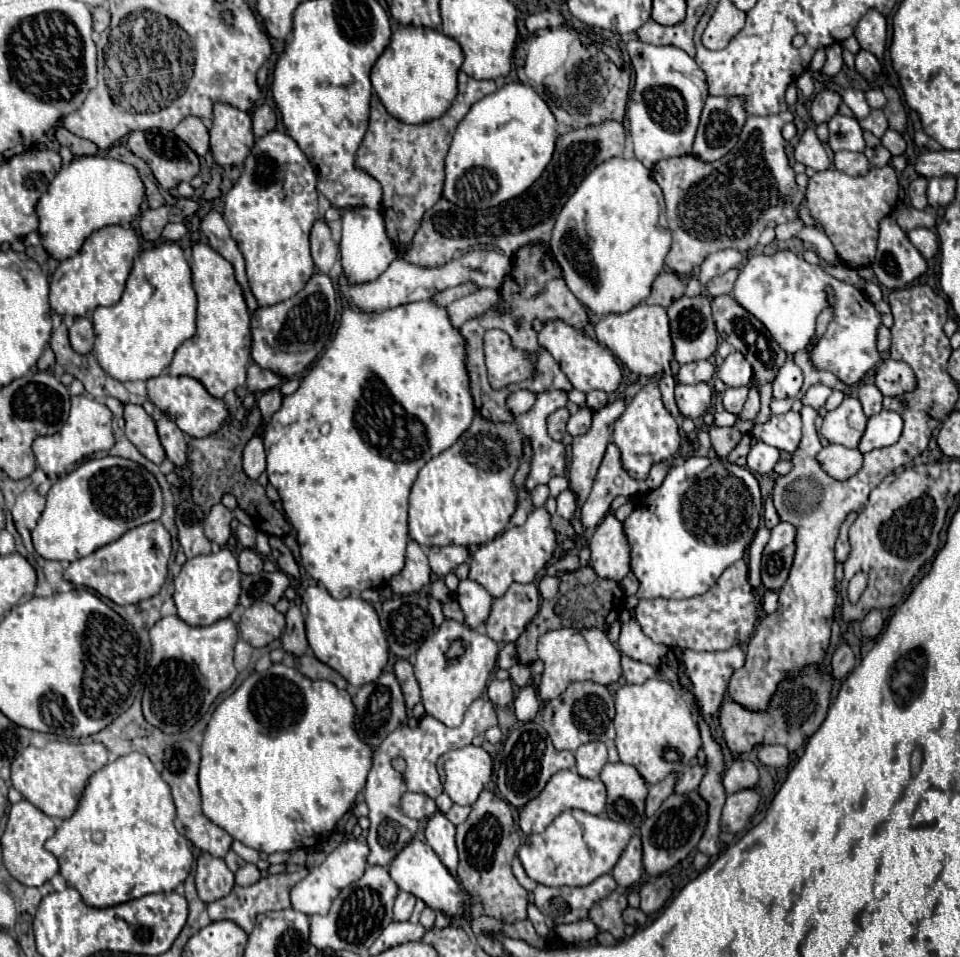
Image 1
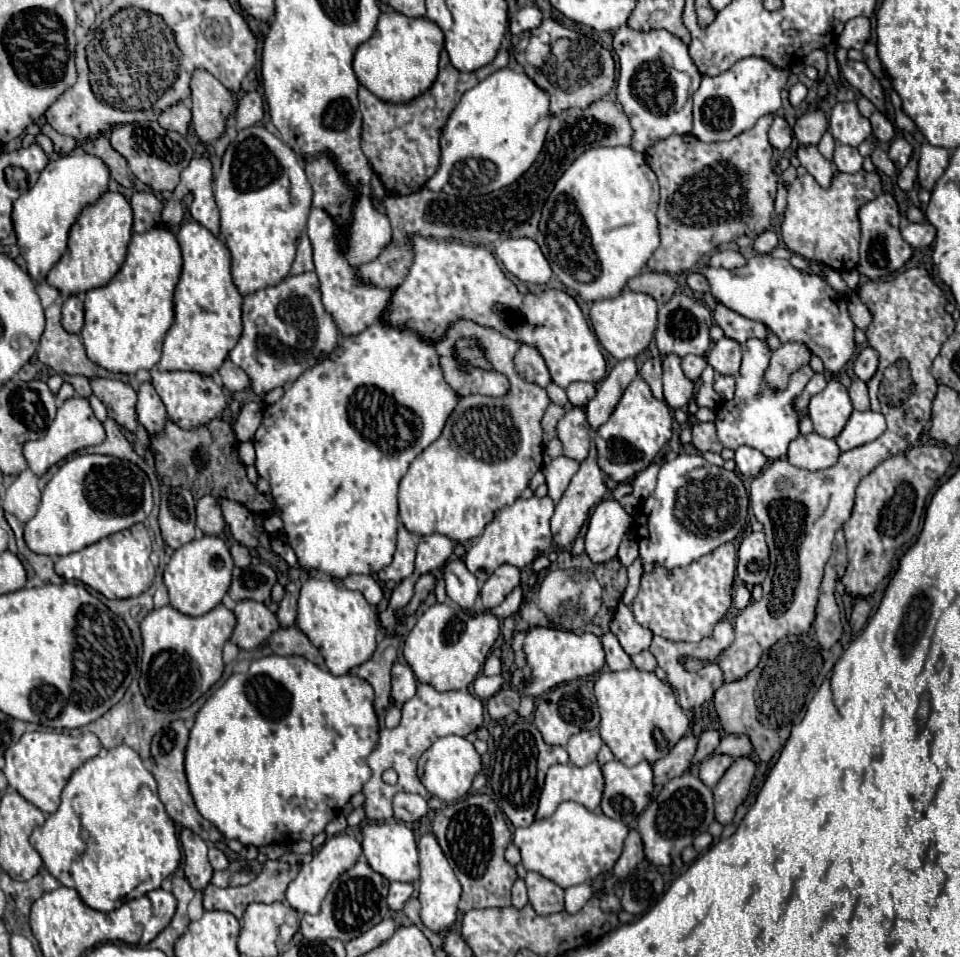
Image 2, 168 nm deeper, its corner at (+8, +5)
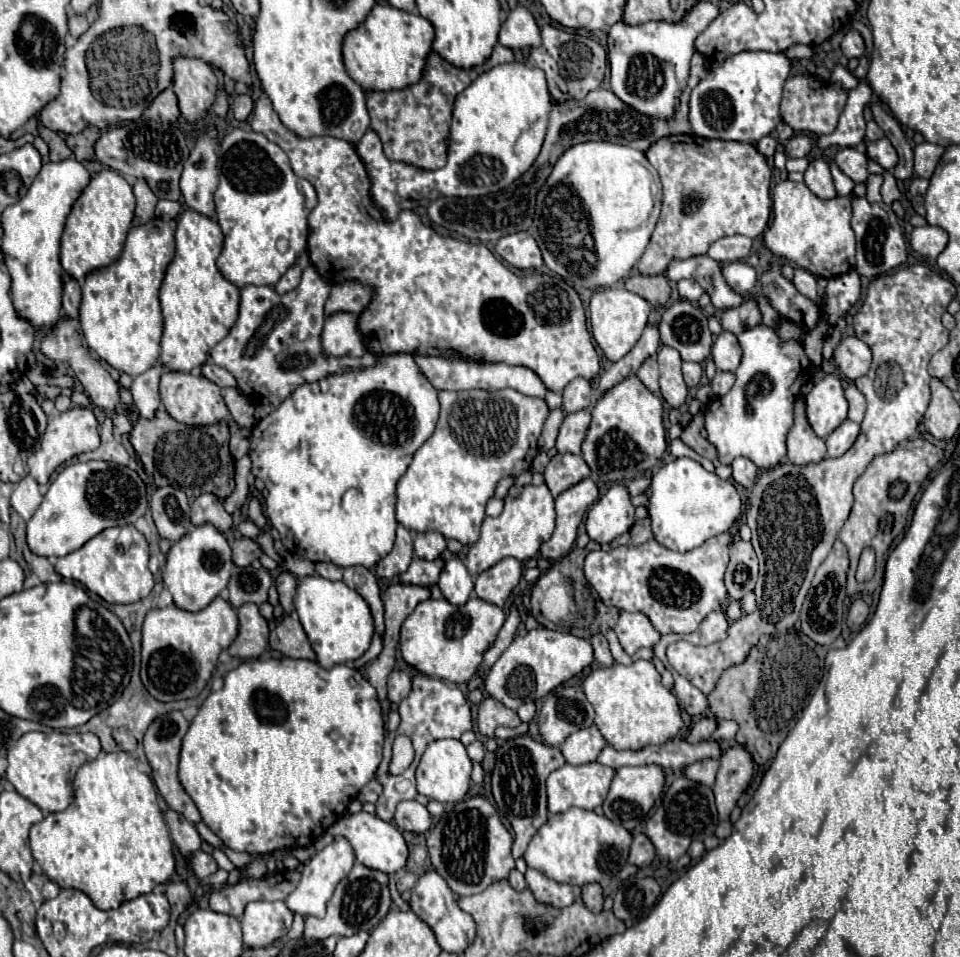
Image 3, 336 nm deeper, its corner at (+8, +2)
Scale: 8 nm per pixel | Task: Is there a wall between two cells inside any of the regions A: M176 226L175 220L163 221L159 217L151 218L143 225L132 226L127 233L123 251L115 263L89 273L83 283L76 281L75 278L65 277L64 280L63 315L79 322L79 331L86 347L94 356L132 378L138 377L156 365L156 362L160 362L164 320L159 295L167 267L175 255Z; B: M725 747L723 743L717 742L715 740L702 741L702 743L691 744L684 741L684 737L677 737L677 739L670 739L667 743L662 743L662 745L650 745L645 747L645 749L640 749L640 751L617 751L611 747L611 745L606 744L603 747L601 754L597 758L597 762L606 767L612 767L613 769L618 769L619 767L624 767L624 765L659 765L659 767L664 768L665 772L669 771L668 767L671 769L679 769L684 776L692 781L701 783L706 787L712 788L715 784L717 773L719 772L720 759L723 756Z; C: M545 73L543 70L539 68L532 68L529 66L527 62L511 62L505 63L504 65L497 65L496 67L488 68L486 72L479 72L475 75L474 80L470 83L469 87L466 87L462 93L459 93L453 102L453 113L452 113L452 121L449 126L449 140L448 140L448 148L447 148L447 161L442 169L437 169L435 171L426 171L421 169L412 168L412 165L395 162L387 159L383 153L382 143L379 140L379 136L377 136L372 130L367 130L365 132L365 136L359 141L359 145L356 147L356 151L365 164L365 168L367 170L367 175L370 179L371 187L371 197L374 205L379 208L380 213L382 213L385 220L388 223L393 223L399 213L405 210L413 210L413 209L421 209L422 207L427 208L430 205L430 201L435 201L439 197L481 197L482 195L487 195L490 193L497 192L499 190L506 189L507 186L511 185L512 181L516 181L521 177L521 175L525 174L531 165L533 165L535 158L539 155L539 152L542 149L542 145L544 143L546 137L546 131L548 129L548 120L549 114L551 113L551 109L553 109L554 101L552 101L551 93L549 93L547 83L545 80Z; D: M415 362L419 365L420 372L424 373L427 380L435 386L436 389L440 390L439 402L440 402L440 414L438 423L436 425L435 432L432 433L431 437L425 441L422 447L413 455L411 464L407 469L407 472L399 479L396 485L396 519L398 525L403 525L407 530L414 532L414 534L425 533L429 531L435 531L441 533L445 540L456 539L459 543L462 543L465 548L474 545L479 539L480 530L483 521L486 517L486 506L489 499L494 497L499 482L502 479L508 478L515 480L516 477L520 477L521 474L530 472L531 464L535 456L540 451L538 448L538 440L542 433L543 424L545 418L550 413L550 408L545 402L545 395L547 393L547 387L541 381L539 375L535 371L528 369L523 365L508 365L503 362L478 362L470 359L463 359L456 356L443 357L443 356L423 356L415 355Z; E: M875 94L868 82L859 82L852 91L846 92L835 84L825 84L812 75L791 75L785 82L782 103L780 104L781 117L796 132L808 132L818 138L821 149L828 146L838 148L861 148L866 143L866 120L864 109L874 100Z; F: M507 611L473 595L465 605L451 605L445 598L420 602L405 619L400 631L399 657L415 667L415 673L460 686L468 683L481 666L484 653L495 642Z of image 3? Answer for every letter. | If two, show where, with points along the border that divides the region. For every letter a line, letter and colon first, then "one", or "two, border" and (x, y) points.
A: two, border (81, 283), (81, 300), (77, 321)
B: two, border (719, 760), (714, 757), (703, 758), (687, 765), (681, 771)
C: one
D: two, border (440, 391), (444, 389), (484, 389), (494, 391), (510, 387), (527, 395), (543, 398)
E: two, border (848, 92), (835, 127), (829, 133), (817, 137)
F: one

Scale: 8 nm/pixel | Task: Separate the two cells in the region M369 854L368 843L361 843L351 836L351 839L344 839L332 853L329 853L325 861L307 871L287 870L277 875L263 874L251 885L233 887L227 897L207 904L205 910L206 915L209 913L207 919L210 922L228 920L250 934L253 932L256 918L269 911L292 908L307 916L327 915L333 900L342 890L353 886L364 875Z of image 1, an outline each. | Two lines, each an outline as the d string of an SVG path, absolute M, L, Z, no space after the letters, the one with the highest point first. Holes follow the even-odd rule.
M344 839L340 845L322 863L305 871L304 878L293 885L290 892L290 902L292 909L305 913L307 916L327 915L333 900L335 900L342 890L353 886L355 882L364 875L368 866L368 855L370 849L368 843L361 843L357 839Z
M287 870L277 875L263 874L258 881L247 886L235 886L231 893L223 899L218 899L213 903L207 904L206 915L209 913L208 921L224 921L236 923L245 933L253 932L256 918L269 911L279 911L292 908L290 902L290 892L293 885L296 885L301 878L304 878L305 871L295 872Z

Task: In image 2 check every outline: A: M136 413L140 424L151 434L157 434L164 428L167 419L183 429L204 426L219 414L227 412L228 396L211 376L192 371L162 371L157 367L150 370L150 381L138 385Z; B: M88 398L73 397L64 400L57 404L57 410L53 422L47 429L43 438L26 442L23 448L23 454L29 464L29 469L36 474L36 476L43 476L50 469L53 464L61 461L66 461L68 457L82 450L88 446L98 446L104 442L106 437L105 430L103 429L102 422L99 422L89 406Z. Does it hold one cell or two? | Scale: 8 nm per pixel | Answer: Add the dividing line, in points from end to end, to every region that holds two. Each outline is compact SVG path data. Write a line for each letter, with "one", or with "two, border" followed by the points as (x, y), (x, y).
A: two, border (151, 381), (151, 385), (162, 401), (168, 418)
B: one

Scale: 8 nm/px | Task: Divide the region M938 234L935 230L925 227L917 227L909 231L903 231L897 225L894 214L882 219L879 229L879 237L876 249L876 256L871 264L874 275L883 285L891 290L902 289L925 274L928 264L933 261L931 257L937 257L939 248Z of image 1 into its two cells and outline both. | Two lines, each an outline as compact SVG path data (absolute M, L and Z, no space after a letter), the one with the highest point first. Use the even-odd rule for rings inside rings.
M893 213L882 219L876 256L871 264L880 286L891 290L910 286L915 279L929 271L929 263L897 225Z
M917 227L906 231L907 238L911 244L925 260L933 261L931 257L937 257L939 248L938 234L935 230L927 229L925 227Z

